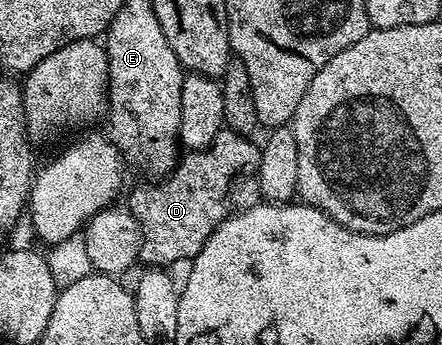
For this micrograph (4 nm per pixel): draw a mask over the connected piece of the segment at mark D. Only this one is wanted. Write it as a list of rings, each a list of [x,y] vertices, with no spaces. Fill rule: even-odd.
[[[222,129],[220,133],[216,136],[216,140],[212,145],[206,150],[191,150],[189,152],[183,153],[178,159],[177,166],[170,171],[169,174],[165,175],[164,180],[154,180],[151,186],[138,186],[130,194],[130,204],[128,204],[128,211],[135,218],[136,224],[139,226],[139,236],[141,242],[139,244],[138,257],[142,262],[146,261],[145,265],[150,268],[170,268],[173,262],[182,262],[185,263],[187,260],[193,260],[196,255],[200,252],[200,248],[204,248],[204,244],[208,240],[208,236],[212,236],[212,232],[216,227],[219,226],[225,218],[231,213],[229,206],[229,193],[231,191],[232,184],[226,184],[230,180],[230,176],[244,168],[244,166],[258,166],[260,164],[260,156],[262,155],[259,143],[253,137],[247,136],[245,134],[237,134],[234,130]]]

